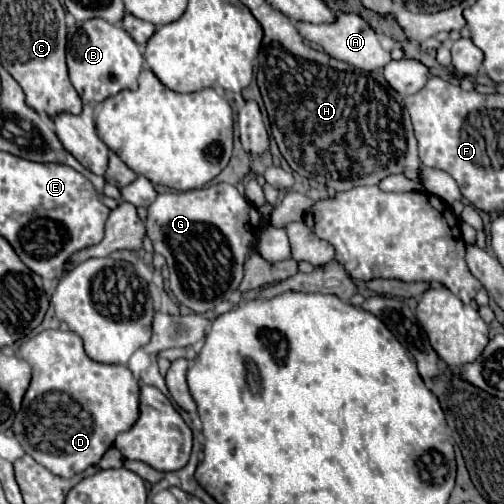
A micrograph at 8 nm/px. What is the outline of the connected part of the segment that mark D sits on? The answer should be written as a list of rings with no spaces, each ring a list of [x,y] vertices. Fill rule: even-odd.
[[[60,329],[42,331],[36,337],[32,337],[30,341],[20,345],[18,357],[24,359],[32,367],[32,383],[24,395],[22,409],[14,419],[12,431],[18,439],[18,443],[22,445],[22,449],[32,459],[36,459],[40,465],[44,465],[48,471],[52,471],[54,475],[68,479],[76,473],[82,473],[86,467],[96,465],[102,459],[102,455],[114,445],[114,439],[118,437],[118,433],[132,429],[134,423],[138,421],[138,417],[140,417],[140,383],[138,383],[138,379],[132,375],[132,371],[126,365],[106,365],[106,363],[92,361],[84,351],[82,337],[76,335],[74,331],[60,331]],[[116,391],[132,391],[128,395],[134,395],[134,391],[136,391],[138,409],[132,411],[130,407],[134,403],[124,401],[122,395],[118,395]],[[112,397],[118,397],[120,403],[114,403]]]

